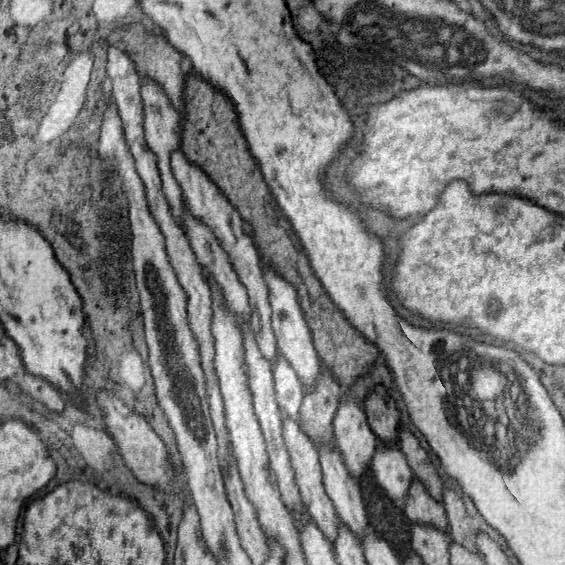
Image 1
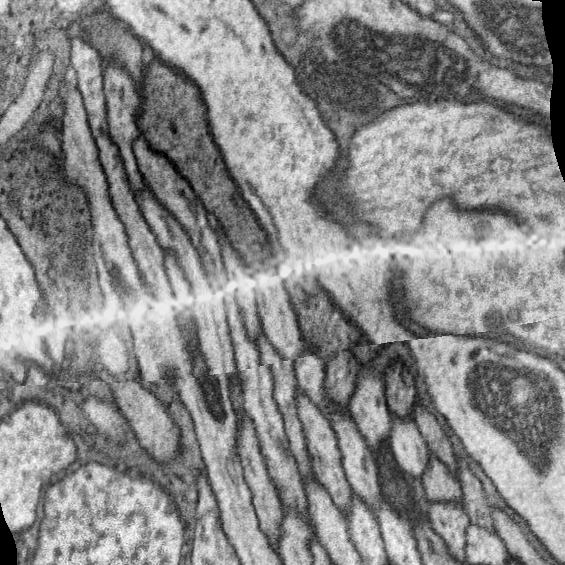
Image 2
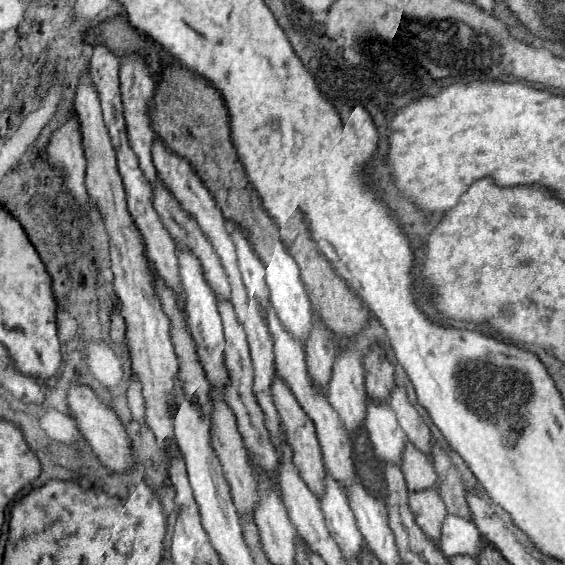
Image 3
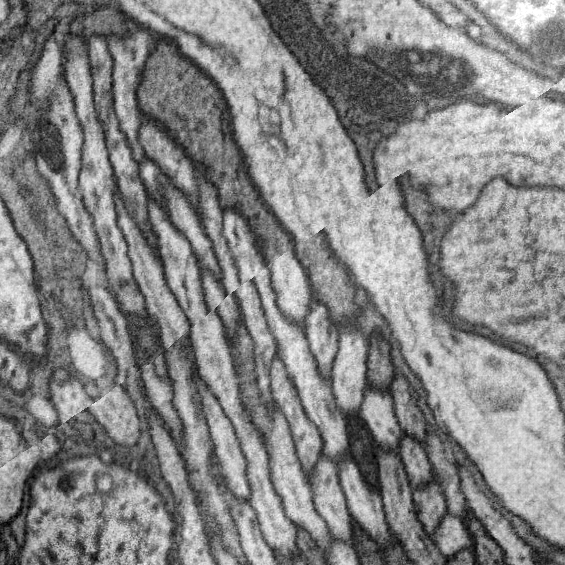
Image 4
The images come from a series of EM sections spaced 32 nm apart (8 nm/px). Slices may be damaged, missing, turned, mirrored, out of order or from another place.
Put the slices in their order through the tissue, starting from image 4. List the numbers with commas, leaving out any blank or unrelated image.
4, 3, 2, 1

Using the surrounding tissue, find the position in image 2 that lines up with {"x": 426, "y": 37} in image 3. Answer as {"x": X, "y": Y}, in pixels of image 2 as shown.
{"x": 391, "y": 55}

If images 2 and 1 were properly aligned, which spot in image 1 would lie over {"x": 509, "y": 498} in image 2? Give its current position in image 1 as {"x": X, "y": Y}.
{"x": 490, "y": 516}

